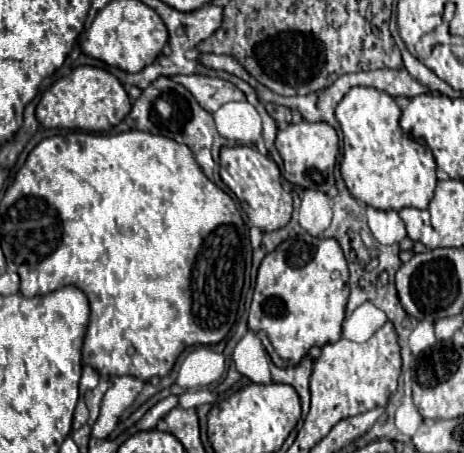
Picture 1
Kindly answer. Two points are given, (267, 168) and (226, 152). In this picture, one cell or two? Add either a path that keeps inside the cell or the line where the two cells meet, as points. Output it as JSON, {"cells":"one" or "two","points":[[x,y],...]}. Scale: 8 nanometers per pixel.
{"cells":"one","points":[[267,166],[250,152]]}

